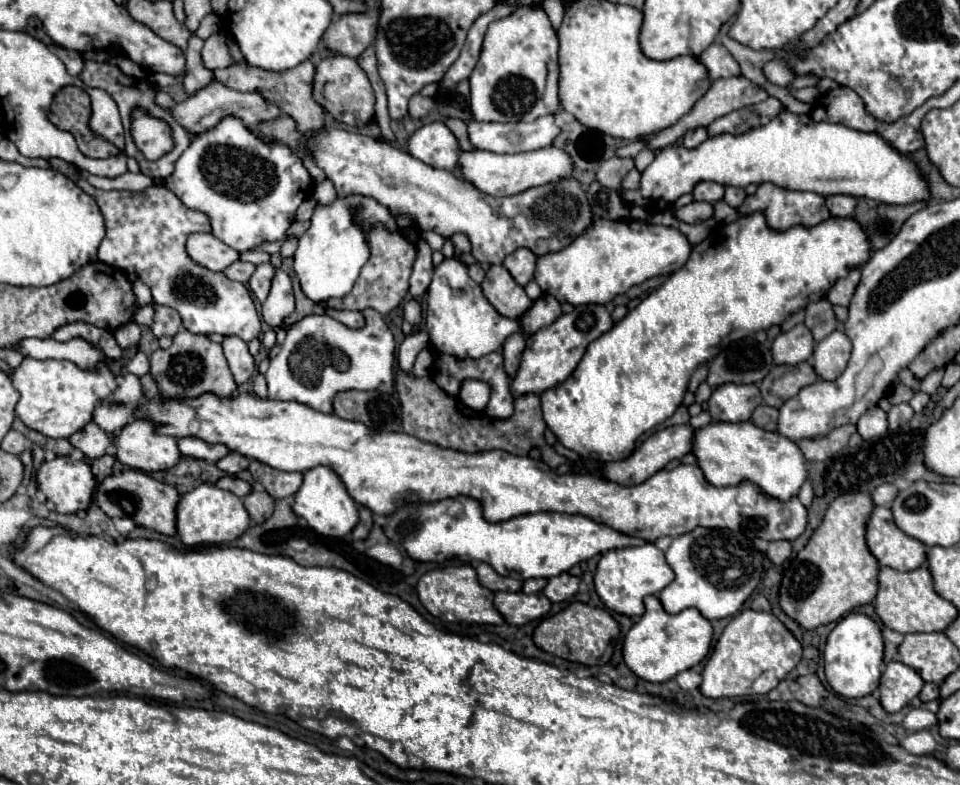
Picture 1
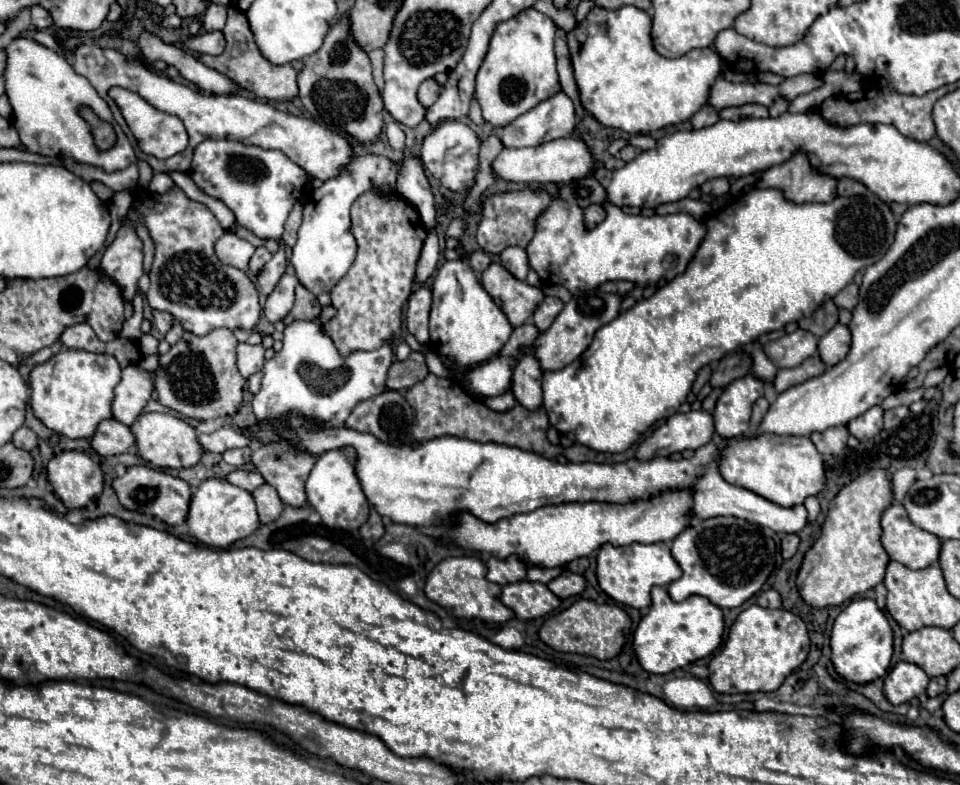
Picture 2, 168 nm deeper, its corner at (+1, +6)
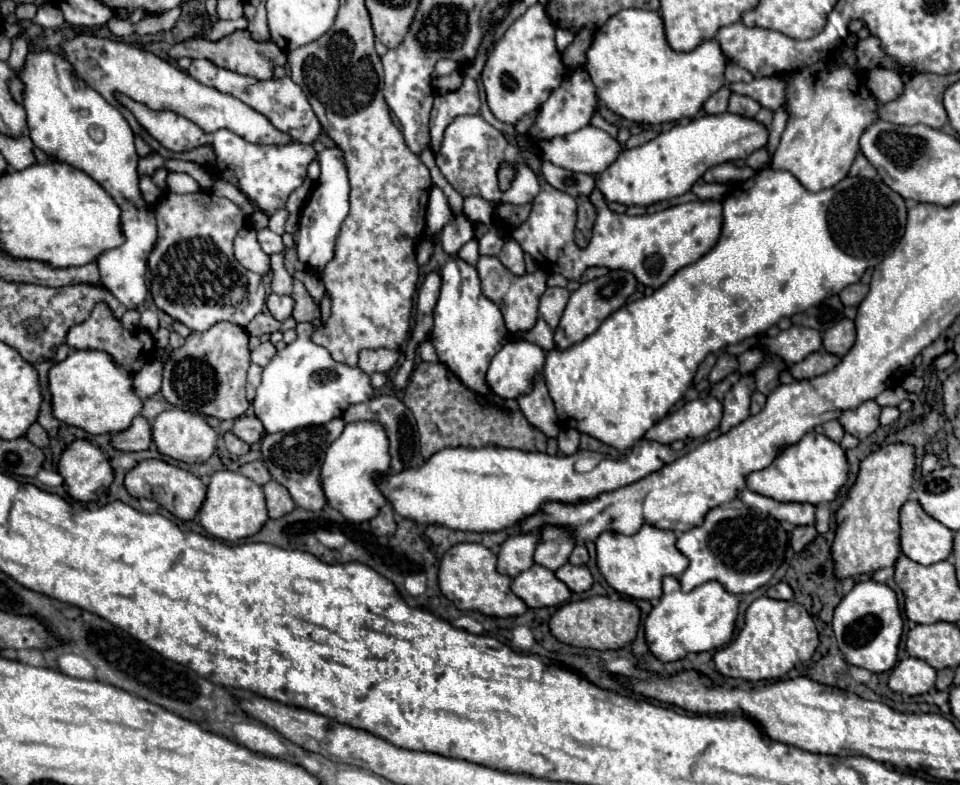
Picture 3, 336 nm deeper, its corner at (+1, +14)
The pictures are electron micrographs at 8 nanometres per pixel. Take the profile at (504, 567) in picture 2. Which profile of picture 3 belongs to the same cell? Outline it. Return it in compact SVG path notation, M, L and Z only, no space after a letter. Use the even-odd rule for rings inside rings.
M538 532L510 536L498 552L498 572L514 578L520 572L528 570L534 564L532 556L534 556L538 540L540 540Z

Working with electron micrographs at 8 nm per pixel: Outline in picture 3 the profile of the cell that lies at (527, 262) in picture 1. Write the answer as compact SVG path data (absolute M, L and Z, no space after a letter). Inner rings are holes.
M508 240L504 244L504 248L500 250L498 254L498 260L516 276L522 276L526 270L524 270L524 252L520 248L520 244L516 244L516 240Z

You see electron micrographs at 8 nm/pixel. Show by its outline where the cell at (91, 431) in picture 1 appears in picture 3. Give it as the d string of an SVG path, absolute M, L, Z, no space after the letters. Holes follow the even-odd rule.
M136 416L132 426L124 432L112 434L112 446L124 452L140 452L152 446L152 426L146 418Z

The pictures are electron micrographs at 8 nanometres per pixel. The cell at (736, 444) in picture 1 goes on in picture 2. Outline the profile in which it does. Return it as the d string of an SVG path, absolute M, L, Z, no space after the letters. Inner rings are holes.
M758 434L724 440L718 452L718 468L728 484L748 488L778 506L802 504L806 496L816 496L824 486L822 456L806 436Z

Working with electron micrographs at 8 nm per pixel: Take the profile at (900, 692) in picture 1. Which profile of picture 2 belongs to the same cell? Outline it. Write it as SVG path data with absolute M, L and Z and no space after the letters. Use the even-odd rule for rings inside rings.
M900 660L884 678L884 696L894 706L908 702L926 692L928 680L930 678L920 666Z

